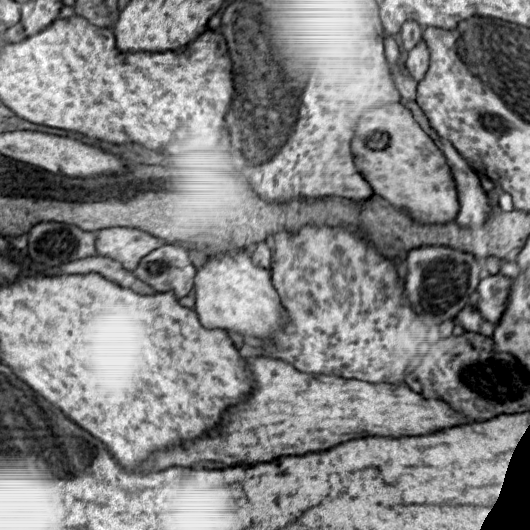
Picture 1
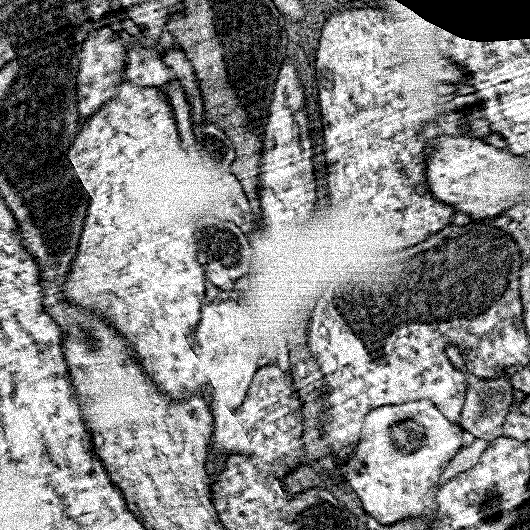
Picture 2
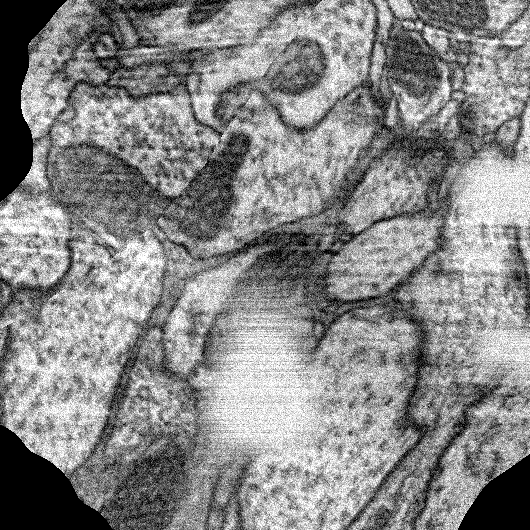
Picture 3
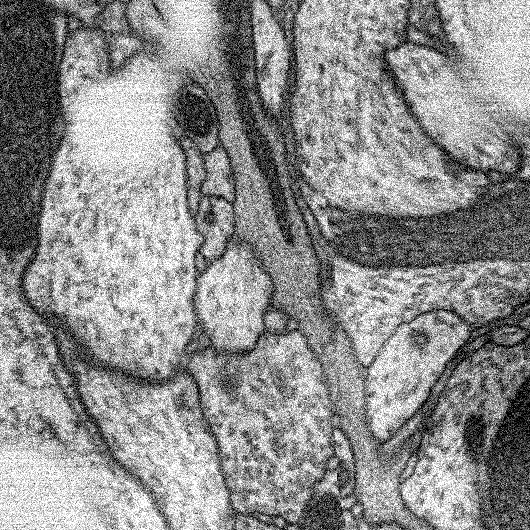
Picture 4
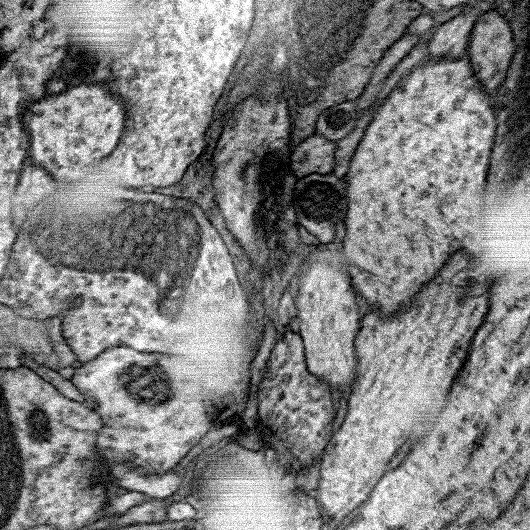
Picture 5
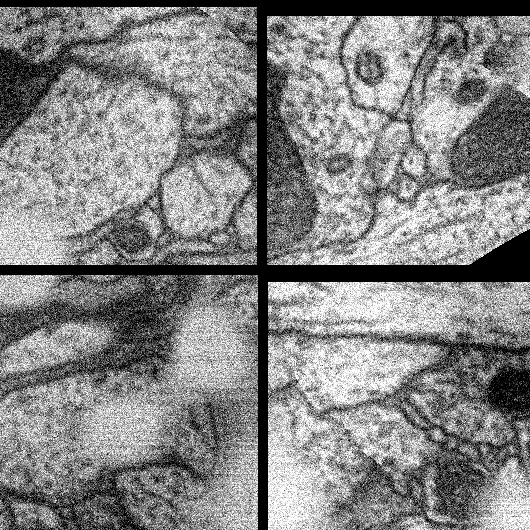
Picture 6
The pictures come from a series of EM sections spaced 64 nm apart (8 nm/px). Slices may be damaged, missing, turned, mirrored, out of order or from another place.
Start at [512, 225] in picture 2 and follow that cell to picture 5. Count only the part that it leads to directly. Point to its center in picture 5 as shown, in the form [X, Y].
[33, 186]

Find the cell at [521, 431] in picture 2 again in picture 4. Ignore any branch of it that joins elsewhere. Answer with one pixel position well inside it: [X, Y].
[506, 335]

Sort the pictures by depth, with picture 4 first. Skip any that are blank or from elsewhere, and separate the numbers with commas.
4, 1, 6, 2, 5, 3

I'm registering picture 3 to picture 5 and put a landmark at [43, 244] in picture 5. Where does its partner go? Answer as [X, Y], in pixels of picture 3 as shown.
[76, 150]

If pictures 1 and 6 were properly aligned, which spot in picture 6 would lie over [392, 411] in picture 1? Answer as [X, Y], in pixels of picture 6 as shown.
[372, 361]

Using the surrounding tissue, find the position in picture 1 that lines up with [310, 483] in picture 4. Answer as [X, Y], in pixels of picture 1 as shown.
[407, 295]

